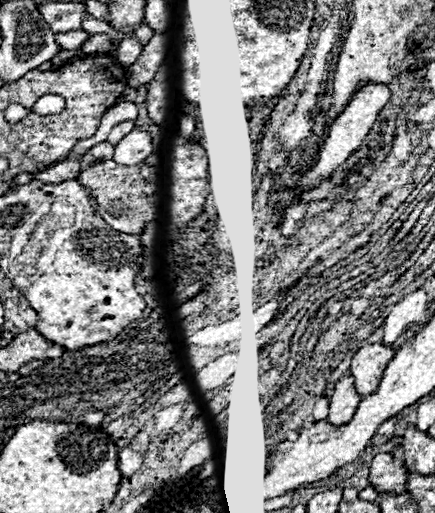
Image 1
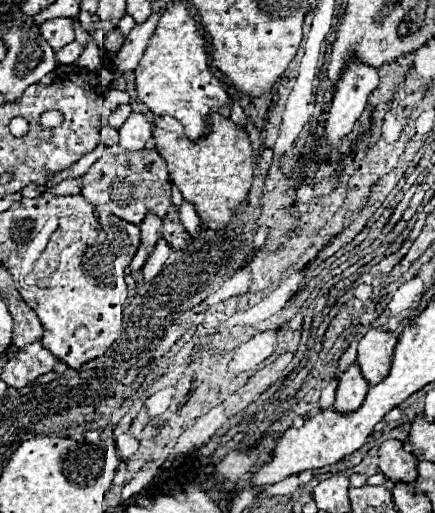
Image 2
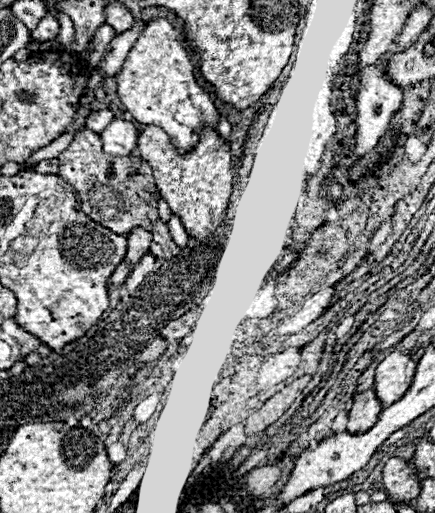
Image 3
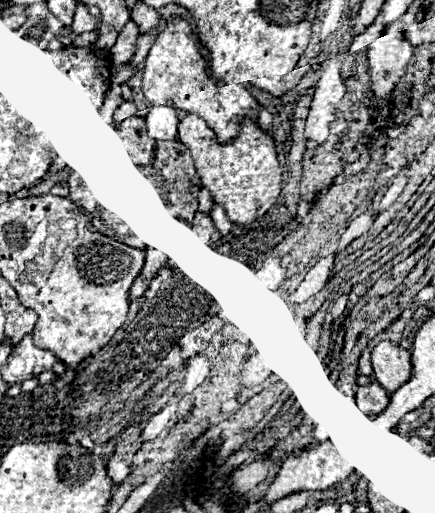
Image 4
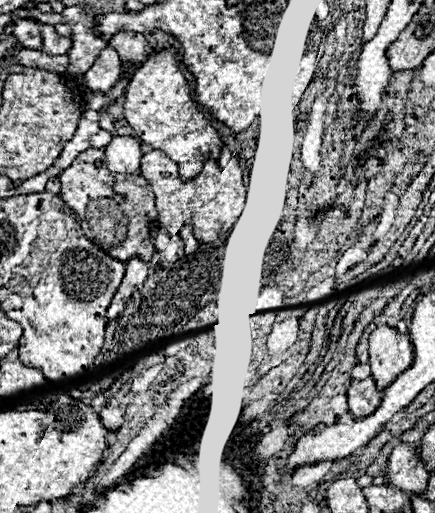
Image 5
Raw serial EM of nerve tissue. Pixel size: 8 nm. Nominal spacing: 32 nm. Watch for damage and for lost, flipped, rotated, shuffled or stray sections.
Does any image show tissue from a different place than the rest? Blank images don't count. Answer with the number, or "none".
none

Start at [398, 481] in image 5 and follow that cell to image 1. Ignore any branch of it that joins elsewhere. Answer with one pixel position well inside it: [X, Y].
[387, 474]

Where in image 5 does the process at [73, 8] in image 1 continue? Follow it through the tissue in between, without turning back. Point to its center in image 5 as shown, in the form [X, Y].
[25, 31]

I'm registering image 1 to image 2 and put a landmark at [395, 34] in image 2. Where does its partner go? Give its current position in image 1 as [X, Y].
[405, 48]

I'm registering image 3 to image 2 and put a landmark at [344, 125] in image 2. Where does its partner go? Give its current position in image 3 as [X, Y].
[367, 147]

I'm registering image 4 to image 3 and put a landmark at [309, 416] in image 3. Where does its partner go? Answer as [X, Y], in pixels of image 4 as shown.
[289, 420]

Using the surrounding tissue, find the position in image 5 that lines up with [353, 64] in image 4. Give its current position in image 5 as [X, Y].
[340, 89]

